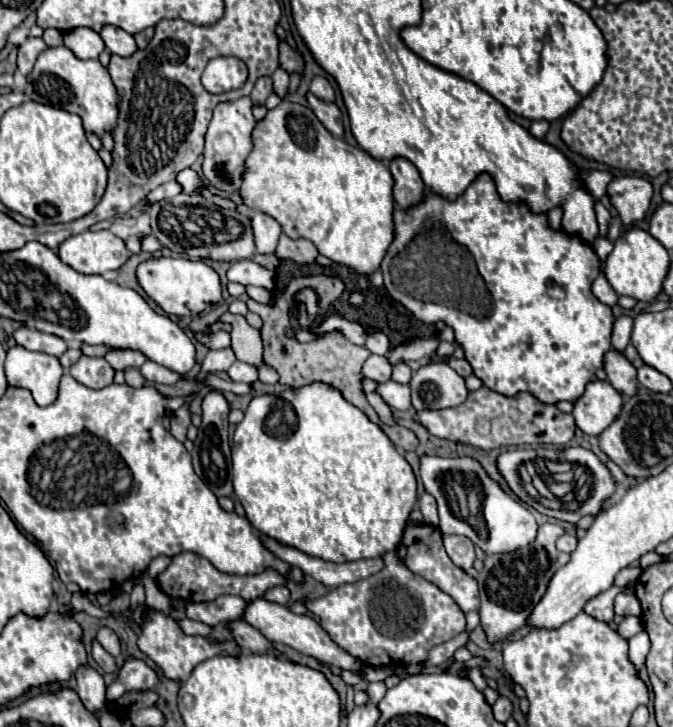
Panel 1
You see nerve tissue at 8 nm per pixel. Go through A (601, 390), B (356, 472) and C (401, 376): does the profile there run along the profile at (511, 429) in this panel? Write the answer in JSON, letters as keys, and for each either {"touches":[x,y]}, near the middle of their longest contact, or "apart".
{"A":{"touches":[574,419]},"B":"apart","C":"apart"}

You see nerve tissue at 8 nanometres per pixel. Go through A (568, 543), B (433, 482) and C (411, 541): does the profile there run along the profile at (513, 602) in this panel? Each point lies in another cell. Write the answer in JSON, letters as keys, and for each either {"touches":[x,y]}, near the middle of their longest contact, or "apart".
{"A":{"touches":[555,546]},"B":{"touches":[511,551]},"C":{"touches":[479,594]}}

